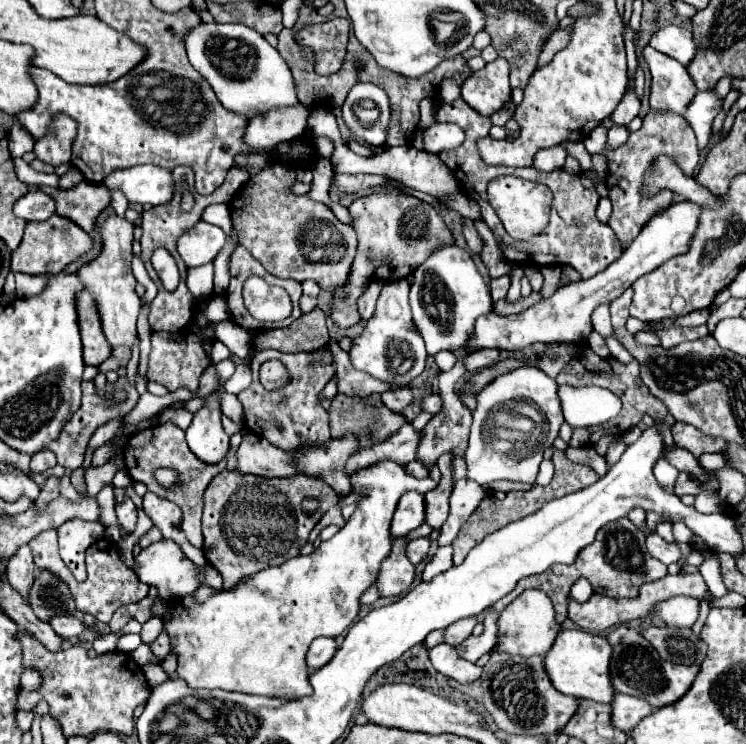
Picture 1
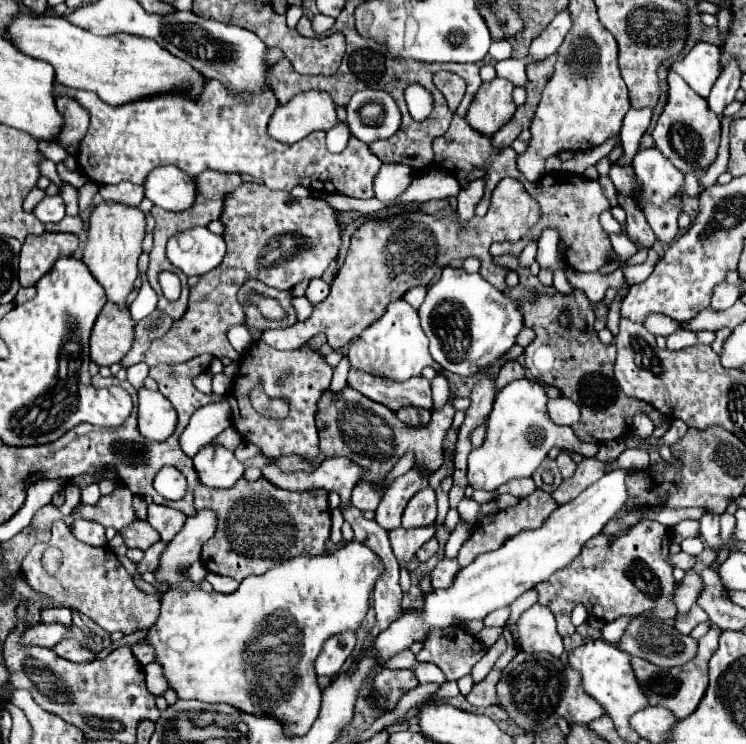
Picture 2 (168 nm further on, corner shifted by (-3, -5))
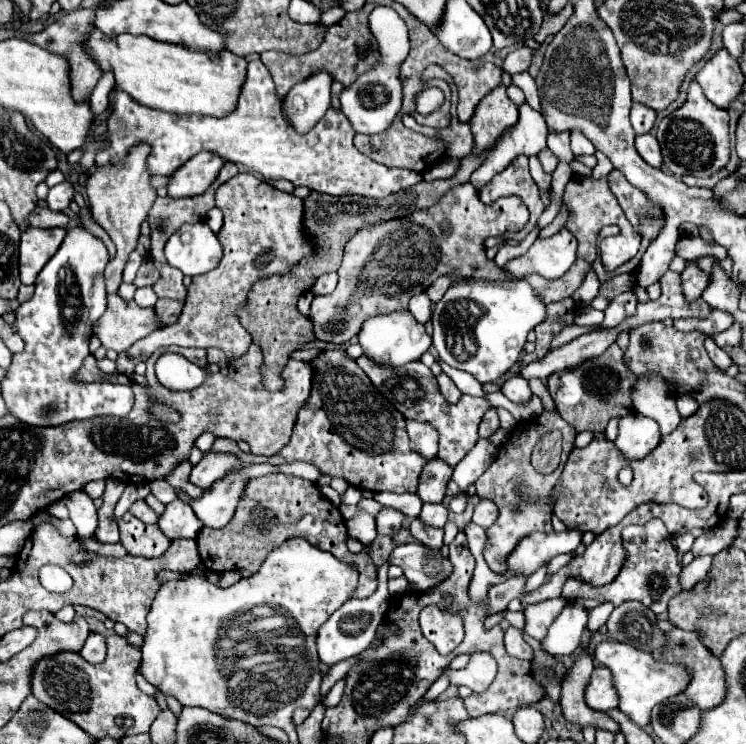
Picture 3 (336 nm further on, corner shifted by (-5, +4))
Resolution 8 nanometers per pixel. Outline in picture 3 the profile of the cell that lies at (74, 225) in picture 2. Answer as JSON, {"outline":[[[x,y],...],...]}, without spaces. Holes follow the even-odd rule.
{"outline":[[[36,206],[30,212],[30,226],[34,228],[56,228],[56,226],[66,226],[68,224],[68,216],[64,212],[52,212],[50,208],[40,208]]]}

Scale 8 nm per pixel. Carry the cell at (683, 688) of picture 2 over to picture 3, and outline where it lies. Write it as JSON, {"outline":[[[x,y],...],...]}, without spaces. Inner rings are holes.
{"outline":[[[676,628],[666,632],[667,635],[667,650],[653,651],[653,656],[662,658],[666,662],[678,662],[678,664],[686,664],[692,670],[692,682],[686,688],[686,696],[692,698],[692,702],[696,706],[700,706],[702,710],[714,708],[716,704],[720,704],[724,700],[724,692],[726,692],[726,676],[724,676],[724,668],[720,664],[720,660],[716,656],[712,656],[712,652],[698,640],[696,632],[686,632]]]}

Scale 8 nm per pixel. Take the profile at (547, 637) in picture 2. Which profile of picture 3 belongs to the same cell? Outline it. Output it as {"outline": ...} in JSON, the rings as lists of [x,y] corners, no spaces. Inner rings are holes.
{"outline":[[[554,598],[554,600],[526,606],[526,612],[524,612],[526,628],[524,628],[524,632],[528,632],[536,640],[542,640],[546,636],[550,624],[558,618],[558,614],[562,612],[564,606],[566,606],[566,602],[562,598]]]}

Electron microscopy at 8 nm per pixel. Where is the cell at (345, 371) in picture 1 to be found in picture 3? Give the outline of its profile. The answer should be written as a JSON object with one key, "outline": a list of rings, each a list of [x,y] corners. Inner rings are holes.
{"outline":[[[360,356],[358,366],[368,372],[368,378],[372,384],[386,396],[388,402],[392,402],[406,420],[418,420],[430,424],[440,434],[440,450],[438,458],[446,460],[450,466],[456,466],[478,442],[478,424],[484,416],[484,412],[490,408],[490,402],[486,398],[474,398],[464,394],[456,404],[450,404],[444,400],[444,396],[438,390],[436,376],[430,372],[428,366],[424,366],[420,360],[408,362],[400,368],[388,368],[380,366],[366,356]]]}

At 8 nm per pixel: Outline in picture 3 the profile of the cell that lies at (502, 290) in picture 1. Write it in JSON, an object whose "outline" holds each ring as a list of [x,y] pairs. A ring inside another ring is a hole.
{"outline":[[[534,228],[520,244],[516,244],[516,246],[502,246],[500,250],[498,250],[498,254],[496,254],[496,258],[494,258],[494,262],[498,264],[498,266],[504,266],[508,260],[512,260],[512,258],[518,258],[518,256],[522,256],[530,246],[532,246],[532,242],[538,238],[538,234],[540,234],[540,228]]]}

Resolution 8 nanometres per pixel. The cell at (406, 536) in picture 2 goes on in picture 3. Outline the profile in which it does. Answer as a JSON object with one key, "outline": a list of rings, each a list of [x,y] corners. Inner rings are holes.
{"outline":[[[424,504],[420,512],[420,520],[432,526],[444,526],[448,520],[448,508],[444,504]]]}

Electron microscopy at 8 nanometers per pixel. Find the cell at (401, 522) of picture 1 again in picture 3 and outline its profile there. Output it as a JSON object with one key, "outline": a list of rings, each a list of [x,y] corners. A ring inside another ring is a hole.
{"outline":[[[432,458],[420,474],[418,496],[422,498],[422,502],[432,502],[432,504],[442,502],[446,484],[450,482],[452,472],[454,472],[454,468],[450,464],[444,464],[444,460],[440,460],[440,458]]]}

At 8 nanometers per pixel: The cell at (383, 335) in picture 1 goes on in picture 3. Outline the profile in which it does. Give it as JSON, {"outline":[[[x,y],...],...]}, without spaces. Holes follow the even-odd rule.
{"outline":[[[408,310],[368,318],[364,322],[358,338],[360,338],[360,346],[364,348],[364,354],[370,360],[374,360],[378,364],[384,364],[384,366],[404,366],[412,360],[418,360],[432,344],[424,326],[418,324]]]}

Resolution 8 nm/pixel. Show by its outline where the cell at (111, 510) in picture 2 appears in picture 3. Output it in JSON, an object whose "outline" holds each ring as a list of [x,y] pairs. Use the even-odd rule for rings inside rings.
{"outline":[[[136,500],[136,502],[132,504],[130,512],[132,512],[136,518],[140,518],[144,524],[156,524],[156,520],[158,520],[158,514],[156,514],[144,500]]]}

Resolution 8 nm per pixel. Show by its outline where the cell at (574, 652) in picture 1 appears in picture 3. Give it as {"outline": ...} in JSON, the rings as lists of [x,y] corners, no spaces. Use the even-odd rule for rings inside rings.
{"outline":[[[614,640],[600,642],[596,646],[594,658],[602,666],[610,668],[610,672],[612,672],[616,690],[620,692],[620,710],[624,714],[628,714],[642,728],[650,724],[650,712],[656,704],[664,702],[666,698],[672,698],[676,694],[682,694],[684,688],[692,680],[692,674],[684,664],[668,664],[664,660],[654,660],[650,652],[644,652],[630,644],[622,644],[622,642],[614,642]]]}

